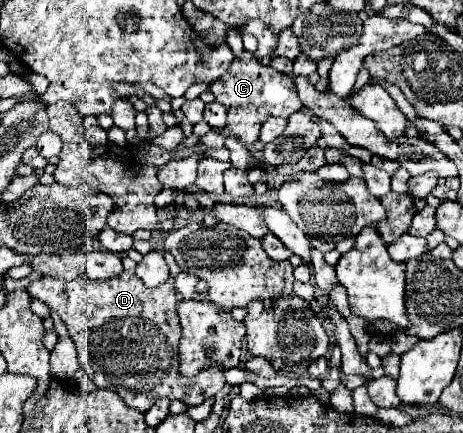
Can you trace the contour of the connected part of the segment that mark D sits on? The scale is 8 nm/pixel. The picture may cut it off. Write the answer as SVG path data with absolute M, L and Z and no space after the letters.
M130 271L108 281L92 281L88 275L80 275L74 281L42 277L32 281L26 291L46 303L66 323L70 339L76 343L80 367L94 379L96 387L116 391L138 411L148 411L160 397L200 405L200 401L216 395L224 385L220 365L204 369L198 379L184 379L178 373L180 323L172 279L148 289Z

